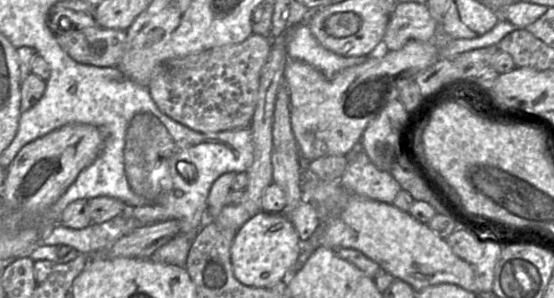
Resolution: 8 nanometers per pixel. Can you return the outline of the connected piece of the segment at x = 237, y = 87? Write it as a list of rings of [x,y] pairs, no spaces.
[[[252,34],[245,41],[169,59],[154,70],[148,90],[159,110],[200,133],[250,128],[260,74],[271,51],[271,38]]]

